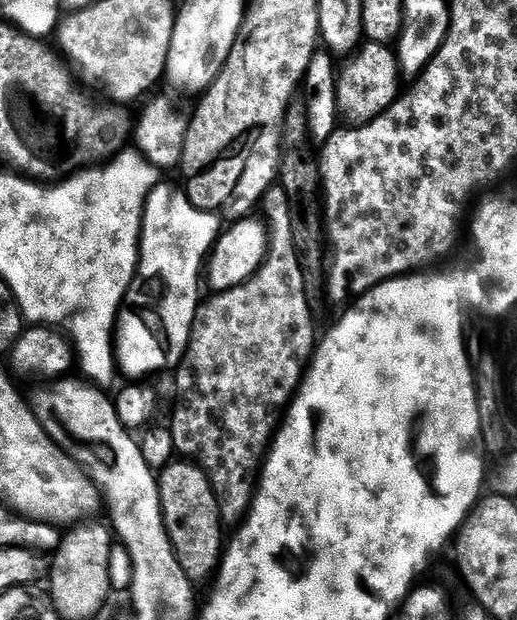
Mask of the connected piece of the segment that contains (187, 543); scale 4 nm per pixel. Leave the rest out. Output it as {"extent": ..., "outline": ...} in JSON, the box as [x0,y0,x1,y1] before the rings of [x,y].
{"extent":[158,461,225,585],"outline":[[[194,461],[171,463],[158,472],[160,505],[163,523],[167,527],[177,561],[193,584],[201,585],[206,579],[216,578],[225,550],[225,524],[219,514],[219,502],[213,485],[203,468]]]}

